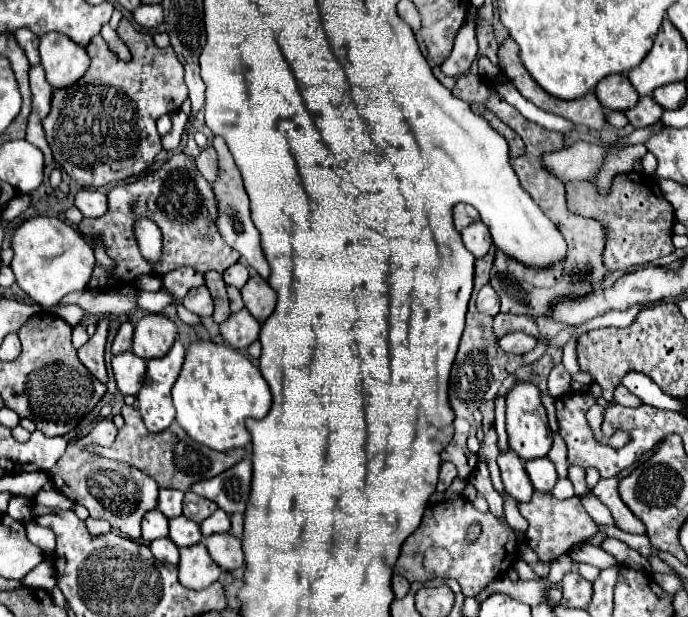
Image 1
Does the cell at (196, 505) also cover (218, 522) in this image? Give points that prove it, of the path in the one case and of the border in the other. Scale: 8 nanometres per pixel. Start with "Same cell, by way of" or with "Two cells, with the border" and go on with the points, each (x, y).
Two cells, with the border (200, 525), (204, 520), (206, 520), (206, 518), (209, 518), (212, 514), (214, 514), (214, 512), (218, 510), (219, 507)

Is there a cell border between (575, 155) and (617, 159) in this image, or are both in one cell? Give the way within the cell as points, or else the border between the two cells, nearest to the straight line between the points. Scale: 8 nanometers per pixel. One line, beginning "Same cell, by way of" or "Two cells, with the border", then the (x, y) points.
Two cells, with the border (590, 181), (594, 176), (598, 175), (599, 169), (602, 167), (604, 158), (606, 157), (606, 154), (610, 151), (610, 148)

